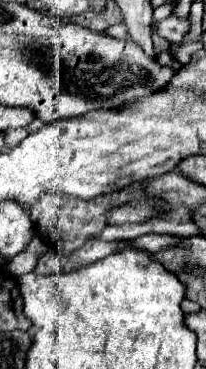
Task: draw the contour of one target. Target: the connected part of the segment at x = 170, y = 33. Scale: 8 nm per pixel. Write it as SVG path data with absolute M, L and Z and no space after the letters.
M168 16L166 20L156 24L156 32L172 42L182 42L186 38L186 34L190 32L190 22L188 18L176 18L176 16Z

